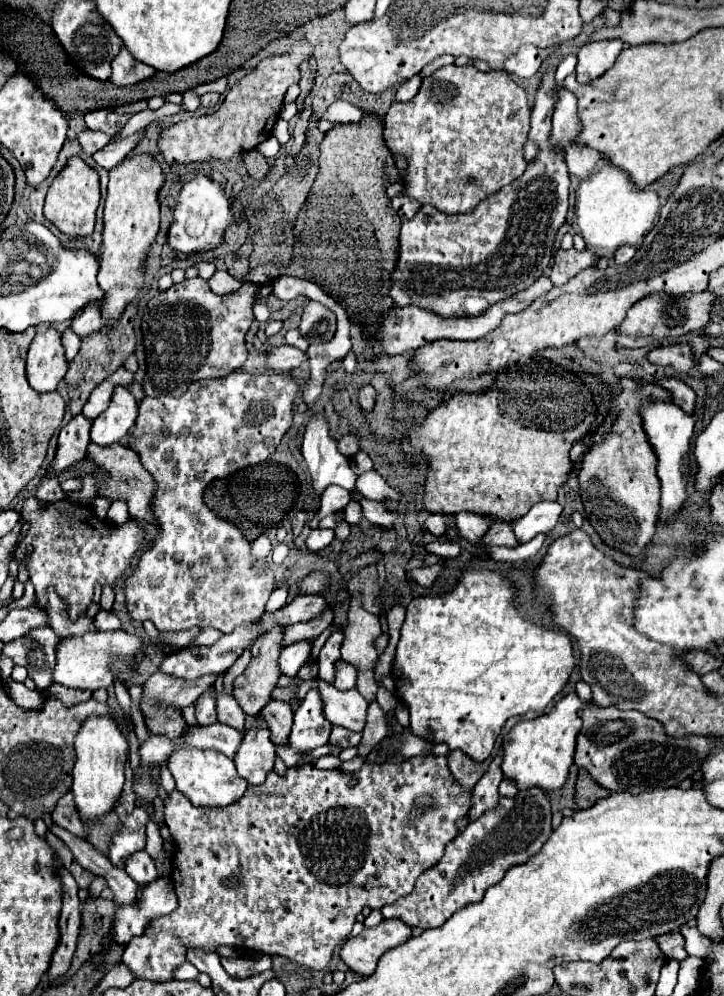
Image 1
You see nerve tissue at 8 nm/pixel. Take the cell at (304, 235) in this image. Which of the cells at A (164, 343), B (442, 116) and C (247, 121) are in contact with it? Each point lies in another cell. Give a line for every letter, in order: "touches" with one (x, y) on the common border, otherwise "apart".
A: touches (251, 283)
B: touches (384, 138)
C: apart

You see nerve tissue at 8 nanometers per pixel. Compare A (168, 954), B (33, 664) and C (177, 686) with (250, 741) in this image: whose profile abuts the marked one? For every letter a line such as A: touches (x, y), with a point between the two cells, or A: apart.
A: touches (263, 782)
B: apart
C: apart

